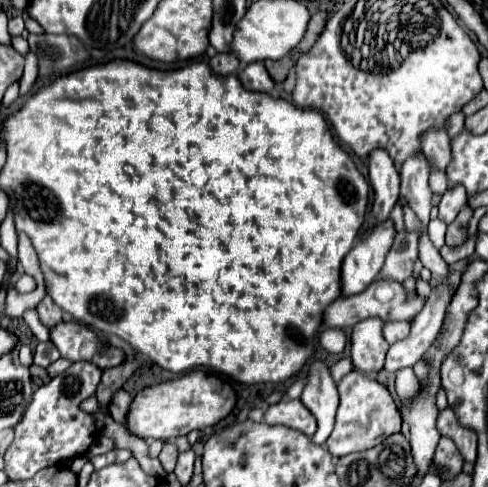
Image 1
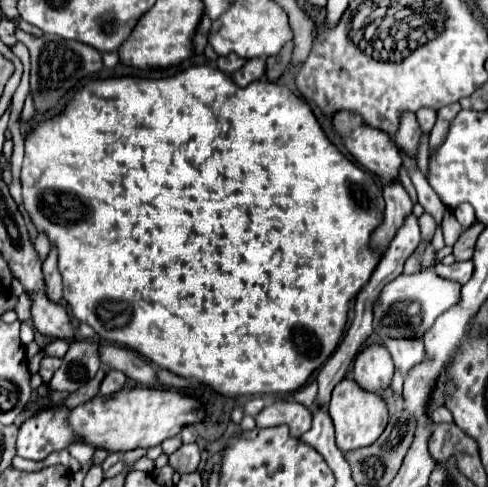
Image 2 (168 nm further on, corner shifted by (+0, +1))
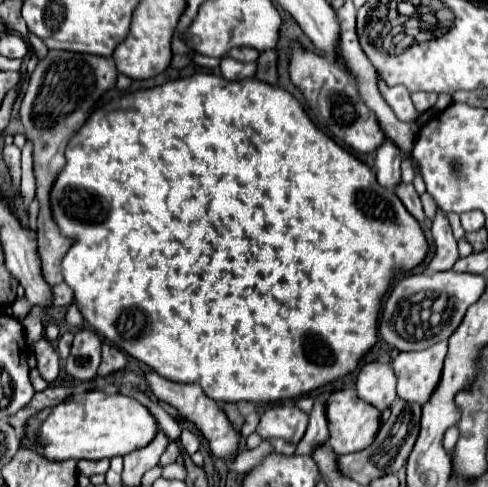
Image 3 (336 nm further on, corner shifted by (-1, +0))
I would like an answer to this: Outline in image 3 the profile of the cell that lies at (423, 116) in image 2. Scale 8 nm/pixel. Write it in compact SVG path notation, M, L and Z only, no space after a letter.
M412 93L412 103L418 113L426 113L436 105L438 95L436 93Z

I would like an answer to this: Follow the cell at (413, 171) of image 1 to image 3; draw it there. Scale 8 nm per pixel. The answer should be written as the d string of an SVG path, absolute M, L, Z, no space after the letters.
M380 81L380 91L386 99L386 103L392 107L394 115L400 119L400 121L406 121L406 123L416 123L418 119L418 113L410 101L410 93L404 91L404 87L396 85L396 87L388 87Z

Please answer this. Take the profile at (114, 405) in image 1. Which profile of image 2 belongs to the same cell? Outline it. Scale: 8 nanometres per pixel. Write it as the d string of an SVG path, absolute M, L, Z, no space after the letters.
M107 368L107 372L105 372L105 378L103 378L103 384L101 384L101 388L99 388L99 394L103 394L103 396L109 396L111 392L117 392L117 390L121 390L121 388L123 388L123 384L125 384L125 380L127 380L127 376L125 376L123 372Z

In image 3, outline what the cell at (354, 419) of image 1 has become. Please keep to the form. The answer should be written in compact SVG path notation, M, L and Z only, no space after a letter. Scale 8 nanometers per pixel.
M338 389L328 397L326 403L326 417L328 417L328 445L338 453L338 455L346 455L346 453L354 453L354 451L362 451L364 447L372 445L378 429L380 429L380 411L376 411L376 407L372 407L370 403L362 401L356 395L356 389Z

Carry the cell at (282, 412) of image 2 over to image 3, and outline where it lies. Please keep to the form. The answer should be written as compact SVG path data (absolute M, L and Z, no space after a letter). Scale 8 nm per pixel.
M274 405L260 417L256 433L260 437L280 437L290 443L298 443L308 427L308 415L296 405Z

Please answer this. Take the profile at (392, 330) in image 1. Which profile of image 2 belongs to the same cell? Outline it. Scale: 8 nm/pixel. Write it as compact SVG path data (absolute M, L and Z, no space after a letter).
M385 338L383 344L391 352L391 358L395 362L395 368L403 374L403 378L409 374L409 370L415 364L421 364L427 358L421 338L411 338L411 340L407 340L407 338L405 340Z

